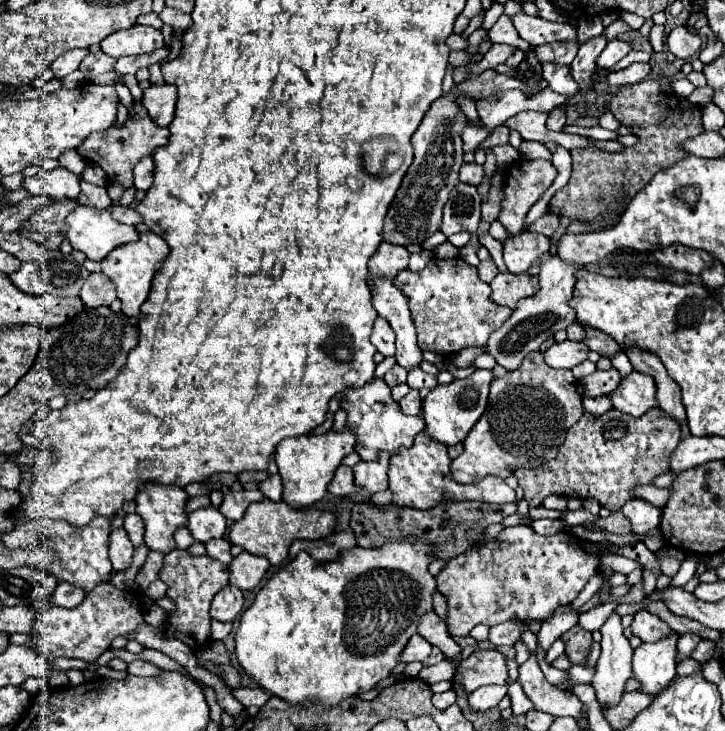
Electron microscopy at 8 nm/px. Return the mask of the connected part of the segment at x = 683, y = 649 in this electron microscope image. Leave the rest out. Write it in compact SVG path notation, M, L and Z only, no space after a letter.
M694 633L680 635L680 639L678 639L678 661L686 659L694 651L694 647L698 645L698 641L700 641L700 637L694 635Z

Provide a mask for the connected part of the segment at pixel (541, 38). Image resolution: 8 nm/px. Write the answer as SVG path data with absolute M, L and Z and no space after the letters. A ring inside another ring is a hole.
M518 13L516 17L512 17L512 23L518 35L524 41L528 41L532 47L554 43L554 41L576 41L578 43L576 27L572 27L570 23L554 23L542 17L530 17L526 13Z

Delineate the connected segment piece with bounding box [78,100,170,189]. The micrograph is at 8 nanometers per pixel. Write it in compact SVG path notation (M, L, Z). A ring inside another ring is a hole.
M134 100L134 111L143 111L143 113L135 112L134 115L129 114L126 127L122 127L122 129L108 129L108 131L102 131L100 135L90 135L90 137L78 147L78 153L80 153L82 157L88 157L92 163L100 165L100 167L106 171L110 183L122 185L124 189L128 189L128 187L134 185L134 183L132 183L132 169L134 169L134 165L136 165L142 157L152 155L152 153L156 151L156 147L168 143L168 135L170 135L168 129L156 127L156 123L152 123L152 119L150 119L140 101Z

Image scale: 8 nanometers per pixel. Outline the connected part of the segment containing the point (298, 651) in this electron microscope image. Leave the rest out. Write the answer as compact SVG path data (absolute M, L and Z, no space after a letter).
M404 539L404 541L388 541L386 545L382 545L382 549L364 549L364 547L354 547L352 551L344 551L340 555L338 561L324 561L318 563L314 561L306 551L300 551L296 555L296 559L292 559L290 563L286 563L284 567L280 567L270 579L268 583L258 591L254 603L246 609L246 613L240 619L240 627L236 631L236 657L238 663L242 665L242 669L254 677L258 681L260 687L264 687L266 691L290 701L290 703L302 703L302 705L314 705L314 703L322 703L322 705L336 705L346 697L352 695L360 695L368 689L372 689L380 679L388 677L390 671L398 665L398 655L400 651L406 647L408 639L416 633L416 625L420 621L420 617L432 609L432 591L436 589L436 581L434 577L428 573L428 565L430 565L430 547L424 539Z

